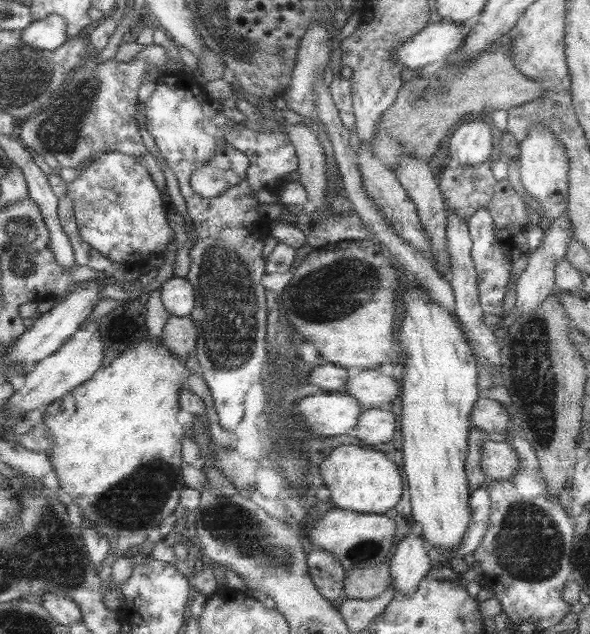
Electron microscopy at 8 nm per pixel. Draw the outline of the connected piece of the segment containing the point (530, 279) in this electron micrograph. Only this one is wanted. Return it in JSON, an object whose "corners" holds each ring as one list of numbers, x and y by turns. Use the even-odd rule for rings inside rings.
{"corners":[[568,213,552,221,549,229,544,232,543,241,536,251,531,252,530,259,526,263,526,270,516,282,516,302,515,307,518,314,526,316,534,312,545,300,546,297,556,292,554,268,558,260,566,256,569,240,572,238,572,227,570,227,570,217]]}

